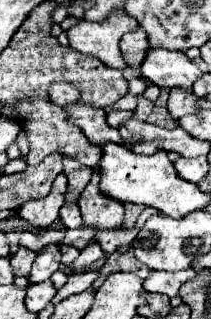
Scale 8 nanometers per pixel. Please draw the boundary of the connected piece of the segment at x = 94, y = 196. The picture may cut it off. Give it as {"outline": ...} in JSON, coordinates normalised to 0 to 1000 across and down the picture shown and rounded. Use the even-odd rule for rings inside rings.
{"outline":[[[464,536],[408,580],[370,624],[398,712],[436,718],[569,718],[588,693],[588,643],[464,605]]]}

